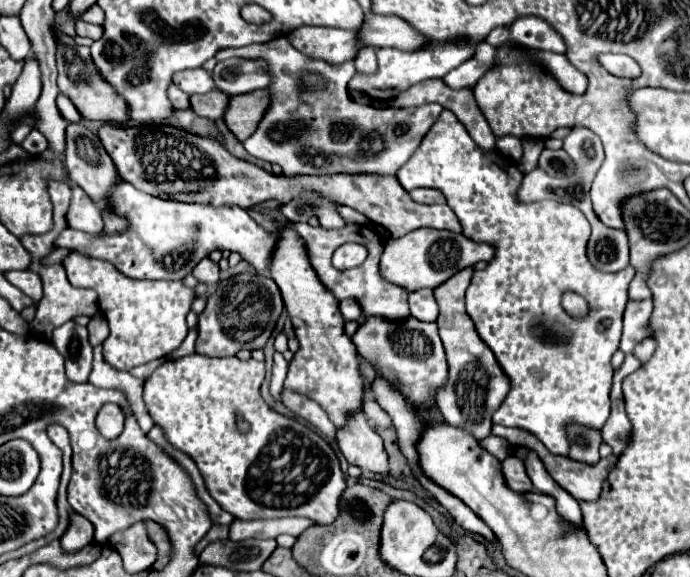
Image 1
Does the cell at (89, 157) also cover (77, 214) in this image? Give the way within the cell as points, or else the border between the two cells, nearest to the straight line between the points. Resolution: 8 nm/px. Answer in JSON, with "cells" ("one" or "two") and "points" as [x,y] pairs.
{"cells":"two","points":[[72,184],[78,185],[94,202],[101,205],[105,226],[103,231]]}

